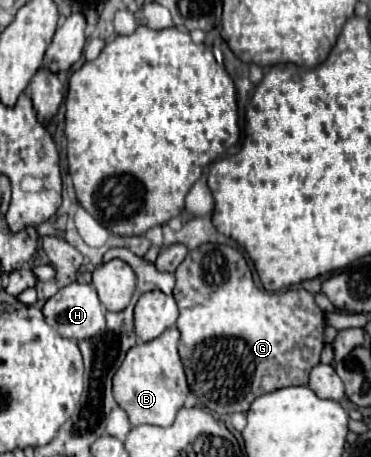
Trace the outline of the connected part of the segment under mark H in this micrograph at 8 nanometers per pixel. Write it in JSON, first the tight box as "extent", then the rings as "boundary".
{"extent":[44,282,104,338],"boundary":[[[72,282],[44,304],[46,322],[64,338],[92,338],[102,330],[104,308],[90,284]]]}

